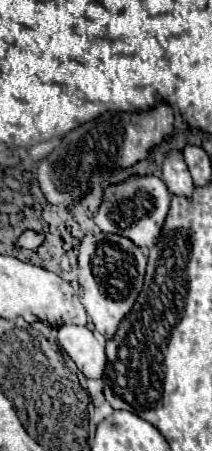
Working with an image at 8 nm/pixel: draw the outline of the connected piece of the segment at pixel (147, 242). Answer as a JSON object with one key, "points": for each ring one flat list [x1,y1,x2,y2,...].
{"points":[[131,175,127,181,117,185,107,185,103,191,103,199,99,209,93,215,95,225,103,233,119,233,127,235,139,247,151,247,155,243,155,235,159,235,159,227,169,211,171,195,165,183,155,175]]}

